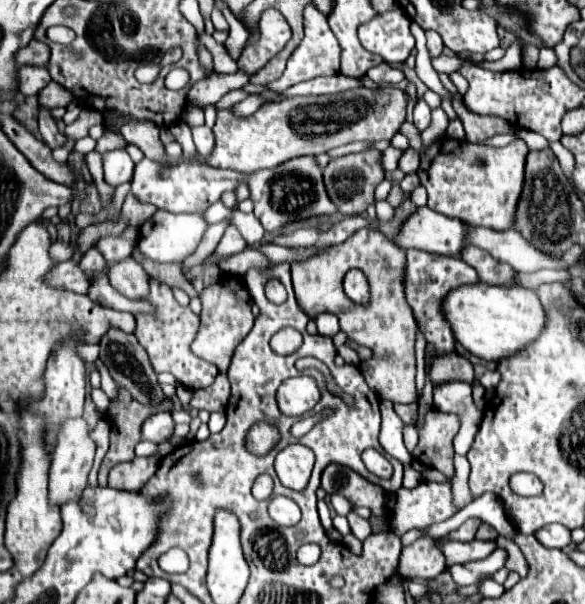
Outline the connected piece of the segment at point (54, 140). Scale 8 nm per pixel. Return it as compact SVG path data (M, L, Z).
M40 106L40 114L38 114L38 122L40 122L40 134L44 138L46 144L50 144L50 148L58 148L64 144L64 136L58 132L58 126L56 126L56 120L52 118L52 112L50 108L46 106Z

